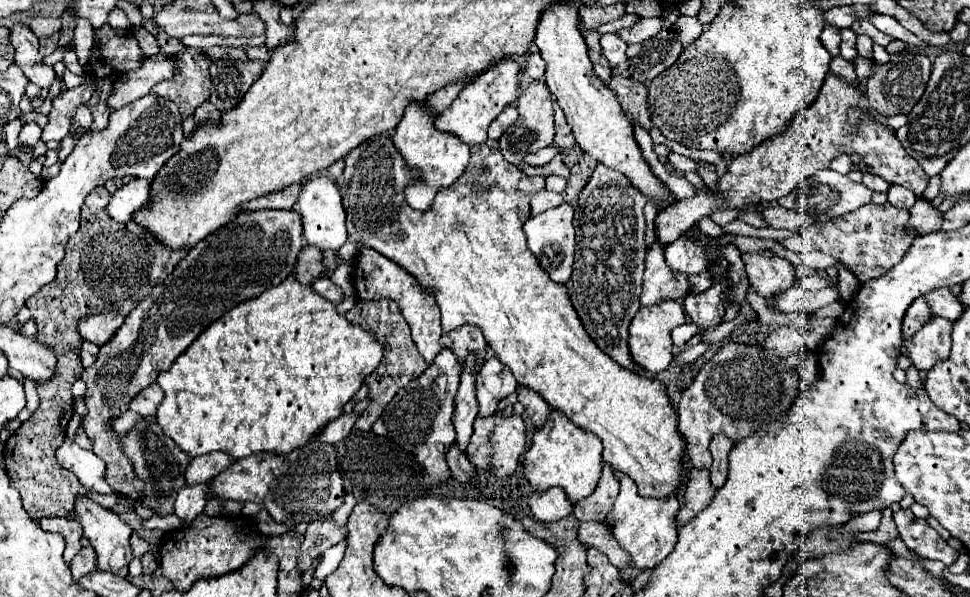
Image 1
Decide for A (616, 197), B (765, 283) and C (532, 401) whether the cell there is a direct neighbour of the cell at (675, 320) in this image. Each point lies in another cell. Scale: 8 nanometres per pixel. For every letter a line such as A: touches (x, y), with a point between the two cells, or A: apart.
A: touches (629, 346)
B: apart
C: apart

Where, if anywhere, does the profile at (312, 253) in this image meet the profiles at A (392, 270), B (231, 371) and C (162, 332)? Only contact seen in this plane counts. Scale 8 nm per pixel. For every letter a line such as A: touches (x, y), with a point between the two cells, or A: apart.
A: apart
B: touches (300, 281)
C: touches (297, 258)

